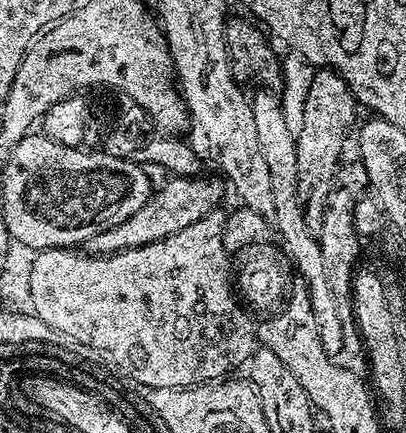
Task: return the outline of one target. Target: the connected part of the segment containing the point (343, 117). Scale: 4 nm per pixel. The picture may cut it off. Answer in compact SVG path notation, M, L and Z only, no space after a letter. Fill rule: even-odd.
M330 68L316 69L309 97L305 99L305 117L301 124L301 136L295 138L297 148L297 196L303 201L305 224L312 232L321 228L323 213L333 188L335 174L339 171L343 154L343 141L356 125L357 103L353 92L339 75Z

